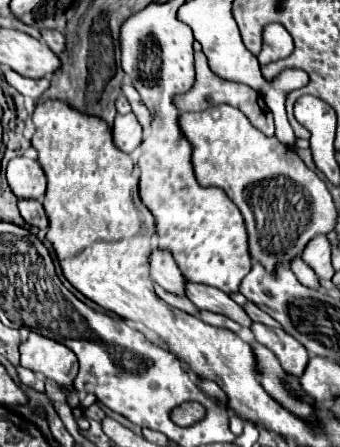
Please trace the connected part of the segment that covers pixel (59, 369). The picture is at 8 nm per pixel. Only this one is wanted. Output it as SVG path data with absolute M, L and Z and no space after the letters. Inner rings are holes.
M30 333L20 345L20 365L34 373L42 373L64 389L70 389L78 375L76 355L62 343L36 333Z

